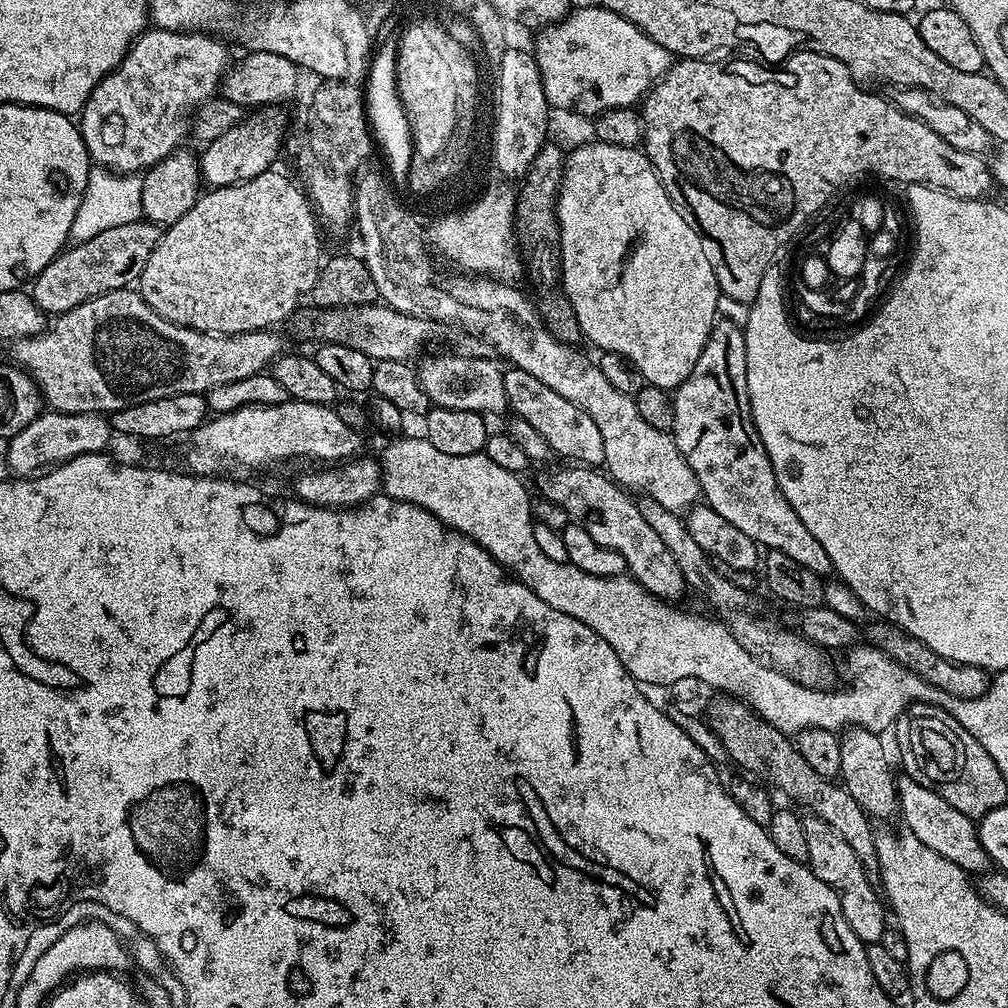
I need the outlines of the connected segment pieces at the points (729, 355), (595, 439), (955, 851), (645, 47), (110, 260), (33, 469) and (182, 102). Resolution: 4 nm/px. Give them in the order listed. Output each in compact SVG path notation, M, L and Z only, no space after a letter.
M717 319L702 354L698 354L698 362L694 362L694 370L675 388L672 405L674 426L670 435L698 478L700 495L707 504L718 510L730 526L738 526L756 545L781 551L819 577L827 577L832 572L830 558L826 558L826 550L818 546L814 534L802 526L794 506L786 502L774 478L766 446L762 446L752 421L746 386L746 342L741 325Z
M509 367L504 372L504 393L508 399L508 408L517 417L525 419L557 457L565 456L568 459L566 461L580 466L603 465L602 434L598 431L594 418L590 418L586 410L574 406L574 402L566 402L562 394L554 394L550 386L538 382L534 374L526 374L526 370L521 368Z
M901 775L895 781L895 785L898 812L899 815L904 815L904 824L908 827L905 829L911 836L918 838L922 846L930 846L934 854L942 854L942 858L954 862L954 866L958 866L966 873L983 874L989 871L990 861L986 850L980 845L978 824L973 817L962 814L962 810L954 810L954 806L950 806L946 798L942 798L929 788L924 788L908 776Z
M603 6L573 7L564 19L545 25L535 36L534 57L549 105L571 108L591 118L612 108L639 105L674 63L671 52Z
M141 218L122 226L110 226L110 230L94 234L94 238L73 243L34 277L31 298L45 314L63 314L87 300L135 285L146 262L150 262L150 254L160 244L161 235L161 225Z
M41 411L39 416L23 428L17 436L8 440L8 466L16 478L43 476L44 473L78 458L82 454L104 452L114 439L109 417L98 412L66 414L65 412Z
M153 27L137 36L120 65L112 69L90 94L78 116L78 127L88 147L88 155L97 165L121 174L140 174L152 168L162 158L177 151L190 132L189 125L180 121L184 108L191 109L217 95L218 85L229 67L224 44L212 34L169 32Z

